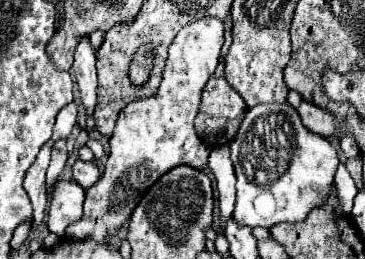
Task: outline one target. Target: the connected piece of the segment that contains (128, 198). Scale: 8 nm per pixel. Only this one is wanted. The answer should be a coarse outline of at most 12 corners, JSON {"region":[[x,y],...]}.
{"region":[[183,27],[153,97],[131,101],[67,239],[111,237],[177,165],[207,167],[195,133],[223,45]]}

